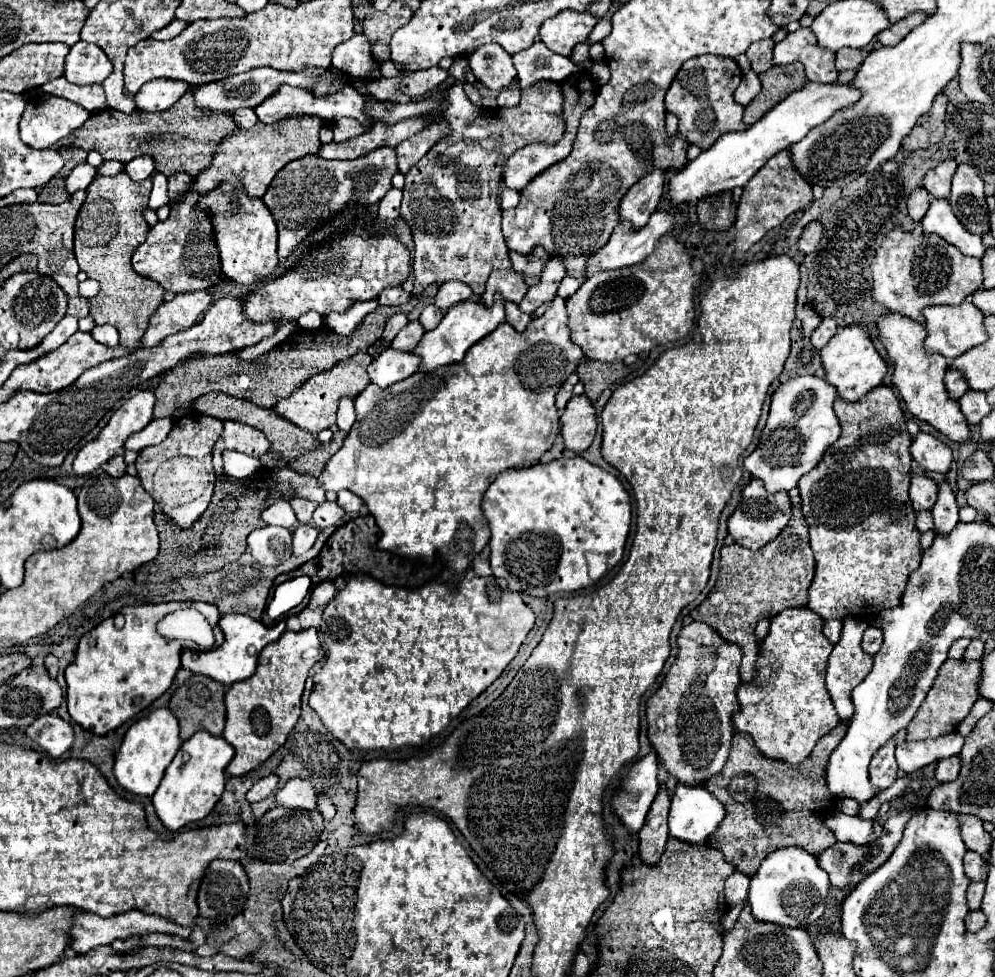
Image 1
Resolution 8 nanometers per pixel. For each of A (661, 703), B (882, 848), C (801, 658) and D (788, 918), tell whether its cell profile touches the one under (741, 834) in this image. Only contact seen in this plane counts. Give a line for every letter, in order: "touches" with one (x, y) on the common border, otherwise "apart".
A: touches (724, 762)
B: touches (826, 848)
C: touches (783, 759)
D: touches (777, 849)

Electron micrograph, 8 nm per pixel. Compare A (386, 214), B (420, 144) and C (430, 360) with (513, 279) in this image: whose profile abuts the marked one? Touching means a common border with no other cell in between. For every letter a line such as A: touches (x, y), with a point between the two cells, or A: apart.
A: apart
B: apart
C: touches (493, 299)

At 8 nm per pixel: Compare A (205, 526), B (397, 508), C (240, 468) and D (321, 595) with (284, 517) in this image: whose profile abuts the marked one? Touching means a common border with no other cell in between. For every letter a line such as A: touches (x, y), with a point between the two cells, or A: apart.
A: touches (270, 505)
B: apart
C: apart
D: apart

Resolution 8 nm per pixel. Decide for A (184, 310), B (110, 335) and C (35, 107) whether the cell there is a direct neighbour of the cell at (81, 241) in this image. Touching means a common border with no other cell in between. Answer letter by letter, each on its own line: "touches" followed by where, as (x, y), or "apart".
A: touches (148, 324)
B: touches (114, 327)
C: apart

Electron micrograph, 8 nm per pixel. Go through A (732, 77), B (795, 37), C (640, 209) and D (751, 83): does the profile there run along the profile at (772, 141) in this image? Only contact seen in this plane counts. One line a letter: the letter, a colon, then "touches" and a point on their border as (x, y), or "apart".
A: touches (722, 134)
B: touches (820, 83)
C: touches (666, 185)
D: apart

